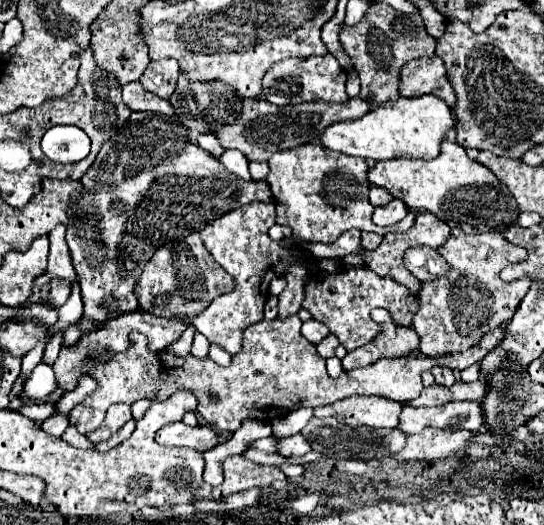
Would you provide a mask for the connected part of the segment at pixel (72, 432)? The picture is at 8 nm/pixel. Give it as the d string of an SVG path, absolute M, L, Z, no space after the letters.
M68 425L65 433L62 435L62 439L70 445L80 449L91 449L95 447L85 435L81 435L74 425Z

